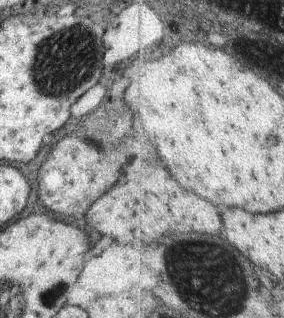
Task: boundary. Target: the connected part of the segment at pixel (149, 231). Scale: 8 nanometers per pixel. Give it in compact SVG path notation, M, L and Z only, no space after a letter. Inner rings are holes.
M157 161L127 165L117 183L87 209L85 217L87 223L101 235L117 239L123 245L159 243L169 233L197 231L217 235L223 231L219 209L197 193L187 193L187 189L179 185L167 167Z

